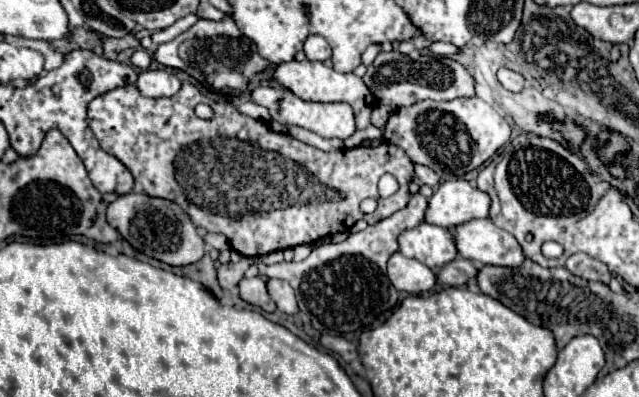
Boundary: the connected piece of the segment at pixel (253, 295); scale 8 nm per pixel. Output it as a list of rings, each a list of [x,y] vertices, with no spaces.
[[[259,276],[243,278],[239,282],[239,296],[245,302],[263,308],[265,312],[273,312],[275,310],[275,302],[271,302],[271,298],[267,294],[267,286],[265,286],[265,282]]]

